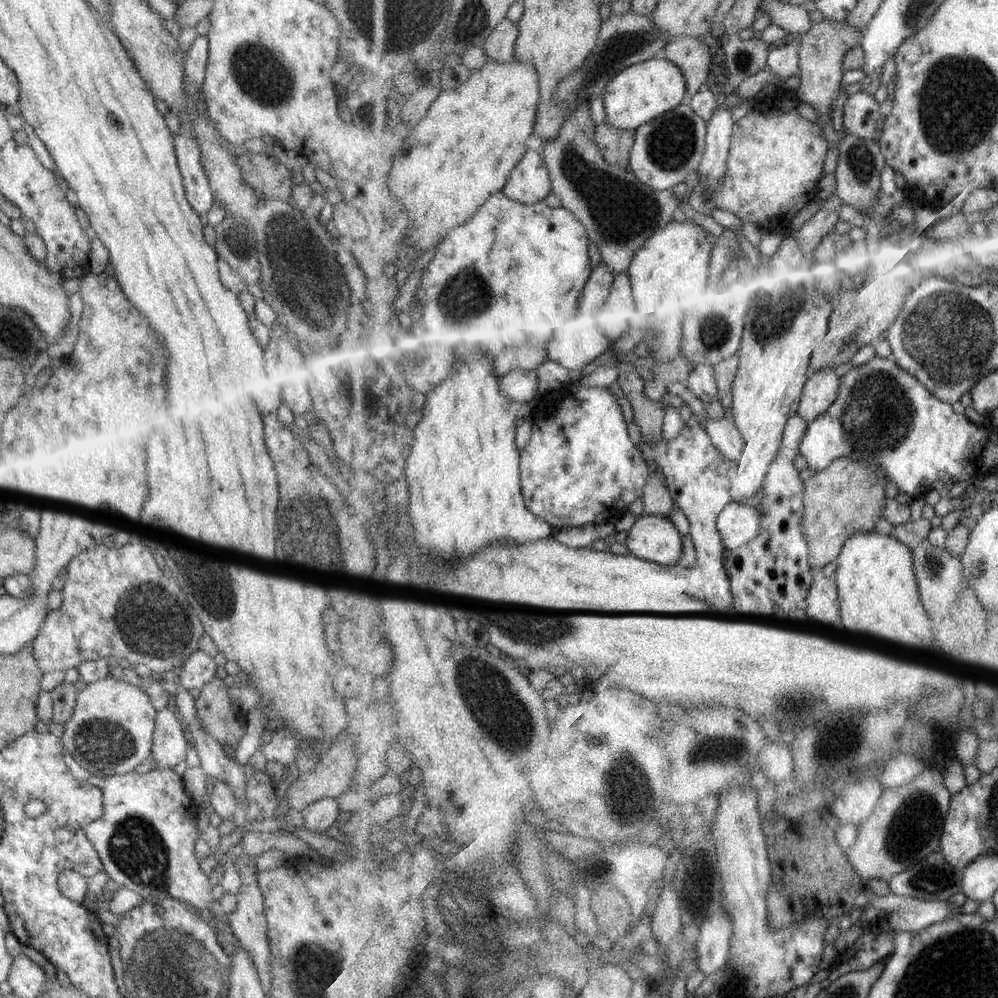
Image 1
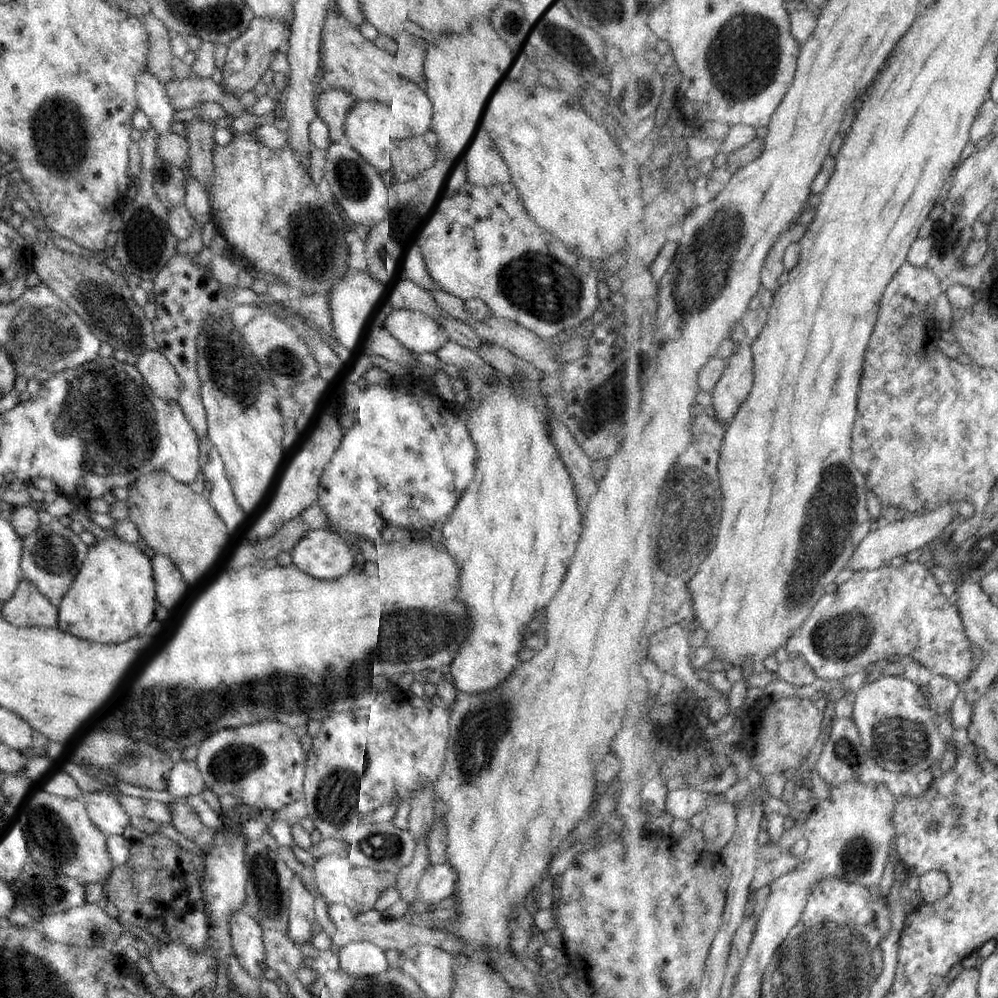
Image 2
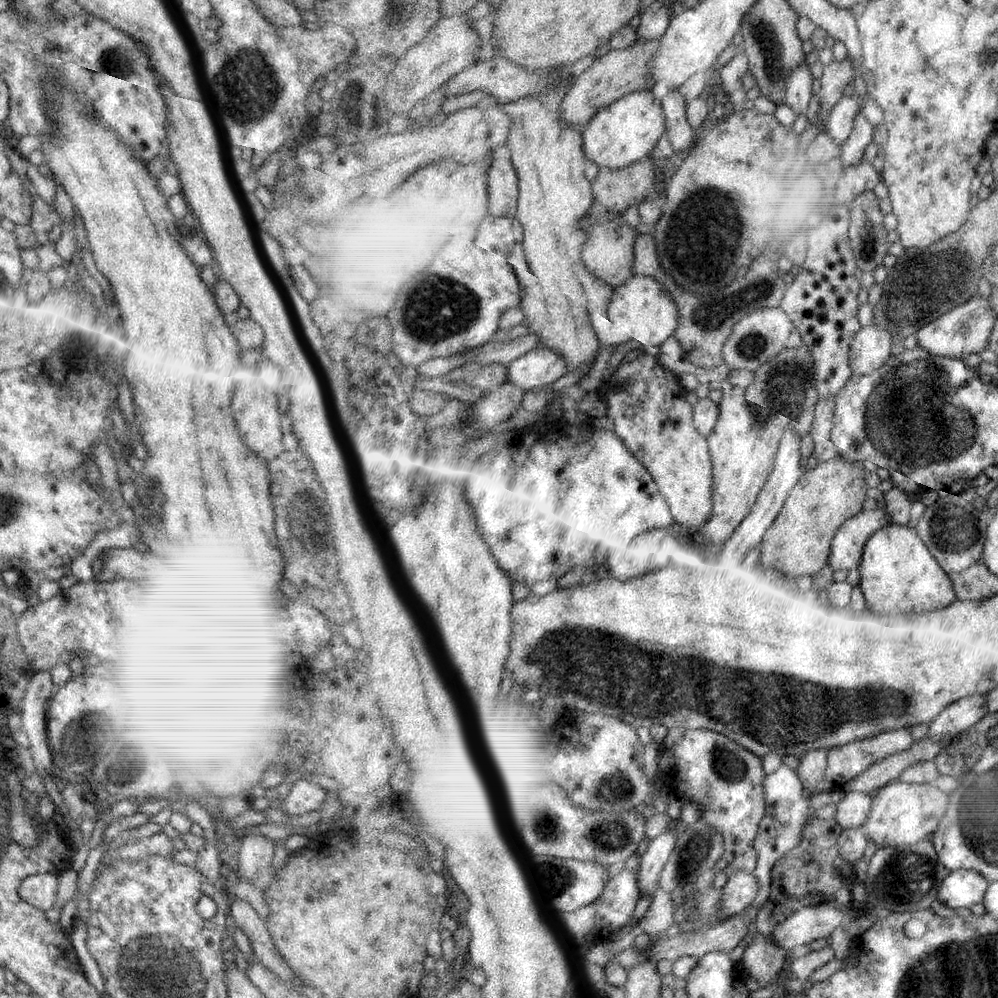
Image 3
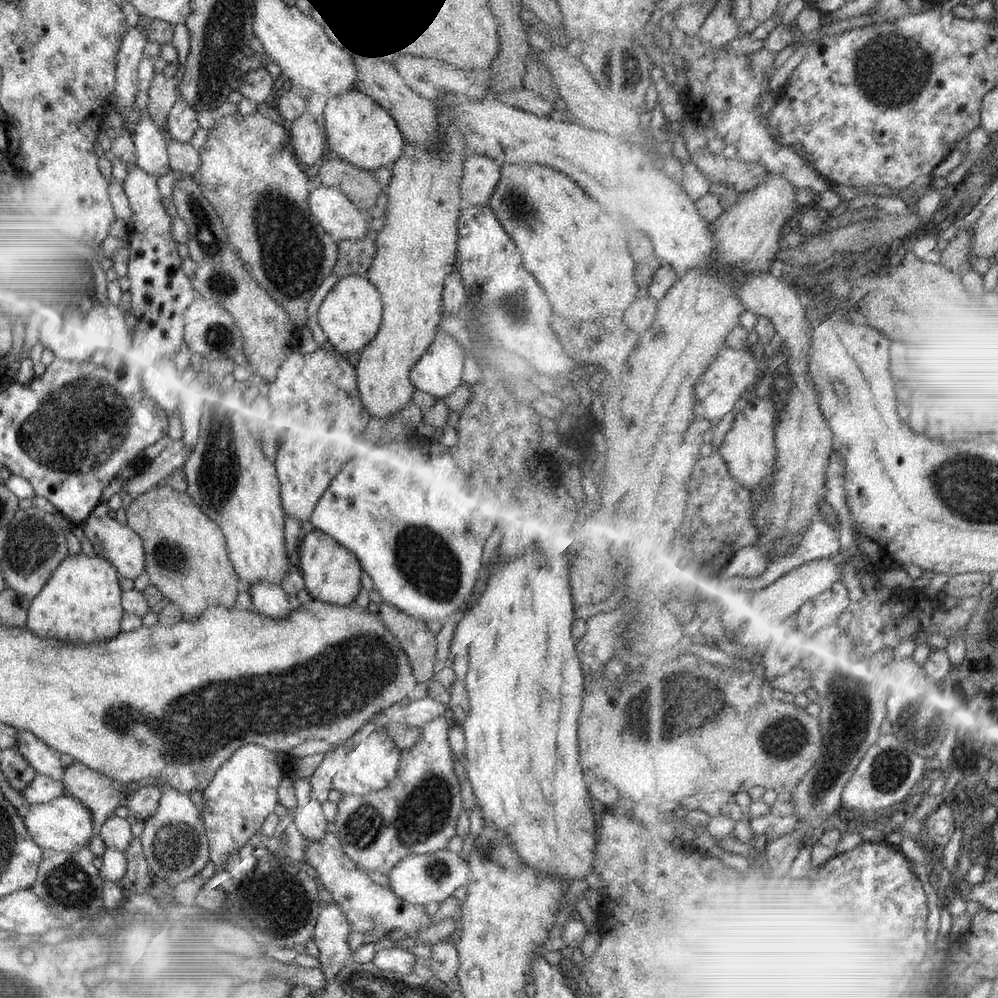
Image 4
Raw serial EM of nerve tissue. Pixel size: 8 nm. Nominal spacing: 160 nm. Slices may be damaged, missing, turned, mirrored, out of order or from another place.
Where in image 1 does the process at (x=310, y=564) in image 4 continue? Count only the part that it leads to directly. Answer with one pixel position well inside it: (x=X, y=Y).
(x=654, y=538)

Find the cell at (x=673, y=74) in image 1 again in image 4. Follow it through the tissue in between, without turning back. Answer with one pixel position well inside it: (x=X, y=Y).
(x=357, y=129)

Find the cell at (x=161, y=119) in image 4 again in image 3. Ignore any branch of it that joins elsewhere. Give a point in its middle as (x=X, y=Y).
(x=839, y=73)

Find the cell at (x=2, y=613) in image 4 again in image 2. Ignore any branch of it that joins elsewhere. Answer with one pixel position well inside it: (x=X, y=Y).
(x=29, y=608)

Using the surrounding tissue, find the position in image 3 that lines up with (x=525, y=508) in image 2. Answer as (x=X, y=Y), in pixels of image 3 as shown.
(x=423, y=534)

